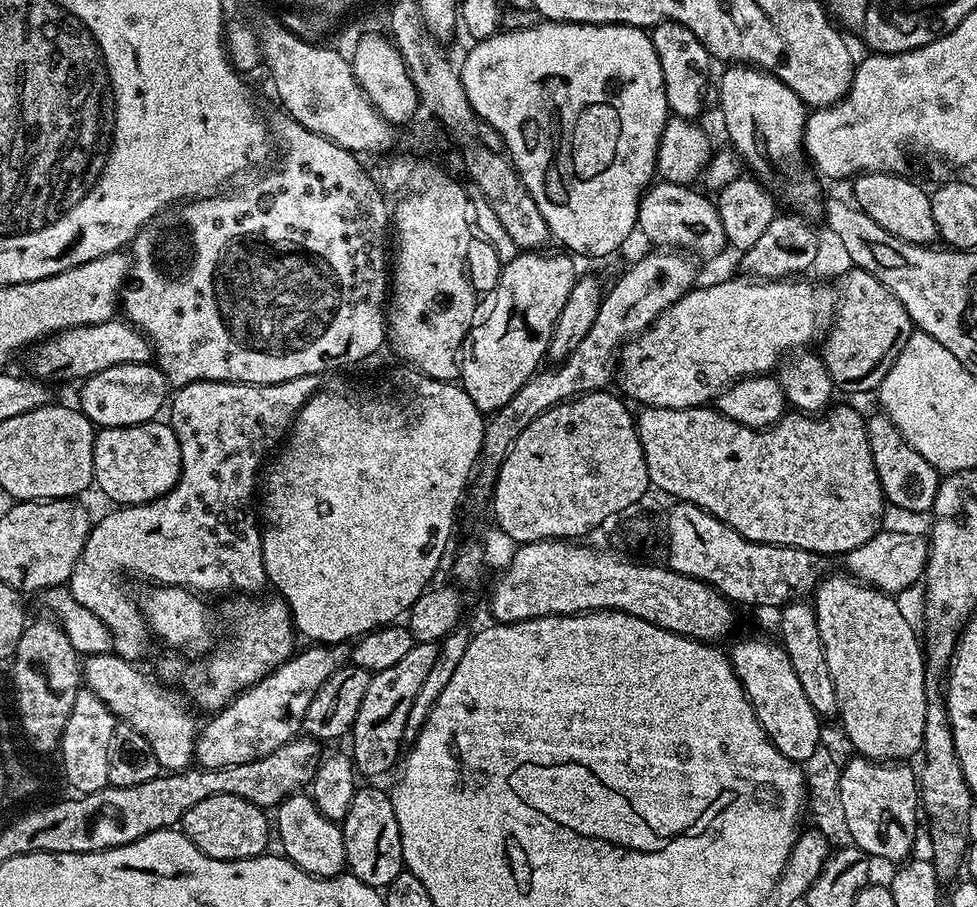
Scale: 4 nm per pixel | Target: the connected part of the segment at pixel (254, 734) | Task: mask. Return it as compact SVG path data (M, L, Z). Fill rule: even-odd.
M347 643L318 644L308 646L305 652L297 651L279 664L273 672L263 676L257 684L245 688L229 704L215 713L213 720L203 721L196 733L194 760L201 768L225 768L242 762L254 762L266 758L282 746L301 735L306 710L314 702L314 694L339 668L350 660Z

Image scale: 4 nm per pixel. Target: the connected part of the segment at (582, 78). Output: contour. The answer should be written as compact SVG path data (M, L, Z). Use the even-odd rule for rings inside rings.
M545 19L539 23L529 23L527 28L499 30L485 40L475 41L471 45L473 48L464 56L464 65L460 64L458 68L461 84L475 115L501 135L503 151L512 161L522 182L526 182L526 190L530 190L534 202L538 202L538 210L542 210L542 218L546 218L546 226L552 231L552 240L564 247L561 249L577 257L608 256L611 252L618 251L631 238L632 231L637 231L640 199L653 183L656 174L660 139L666 122L670 119L662 78L662 62L658 62L651 35L643 28L629 24L567 24L561 20Z

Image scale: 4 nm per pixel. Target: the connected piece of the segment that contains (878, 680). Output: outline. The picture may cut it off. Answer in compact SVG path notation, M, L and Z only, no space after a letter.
M841 574L841 576L825 575L814 589L814 607L818 618L818 634L822 634L822 650L826 650L826 666L830 666L830 678L834 678L834 694L838 694L838 723L844 728L852 743L853 753L866 757L867 760L883 760L885 762L904 762L921 751L924 747L924 730L926 728L926 686L924 685L924 649L921 637L912 629L910 621L904 617L902 609L896 605L895 595L880 592L863 584L854 576Z

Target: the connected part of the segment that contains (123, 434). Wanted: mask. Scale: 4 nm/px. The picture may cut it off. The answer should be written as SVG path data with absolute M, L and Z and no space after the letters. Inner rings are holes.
M159 419L149 420L147 424L135 424L125 428L100 428L94 442L94 466L92 479L95 487L116 506L145 504L165 496L176 485L180 477L180 447L171 423L160 424Z

